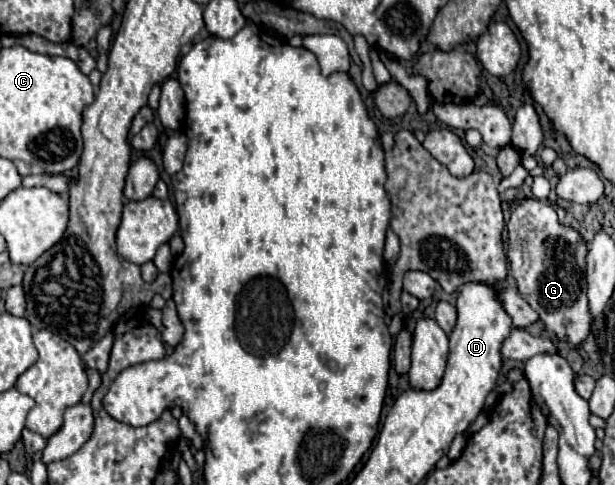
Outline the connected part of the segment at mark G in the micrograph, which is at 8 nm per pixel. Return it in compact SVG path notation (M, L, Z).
M507 189L501 199L513 205L511 219L507 223L509 249L507 257L511 261L511 271L517 281L521 297L539 313L547 331L555 333L569 349L577 349L587 339L591 317L587 309L587 281L585 281L585 239L571 227L557 221L557 213L551 205L525 199L517 189Z

